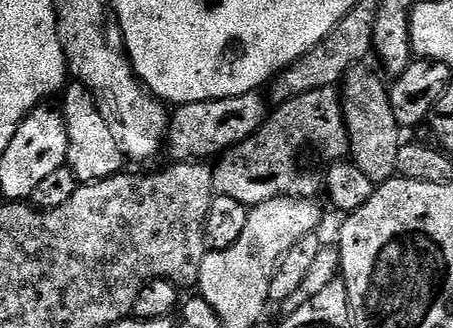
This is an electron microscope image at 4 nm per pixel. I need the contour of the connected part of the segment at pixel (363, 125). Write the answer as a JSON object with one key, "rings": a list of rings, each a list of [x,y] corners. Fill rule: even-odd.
{"rings":[[[356,65],[341,84],[345,125],[348,127],[350,160],[378,185],[396,176],[401,128],[391,111],[388,86],[365,65]]]}

